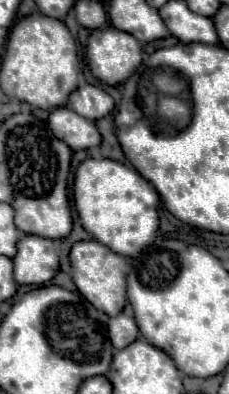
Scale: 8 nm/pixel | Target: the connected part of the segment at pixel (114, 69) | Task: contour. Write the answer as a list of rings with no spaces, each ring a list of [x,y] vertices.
[[[95,29],[87,41],[87,63],[91,73],[109,85],[127,81],[141,65],[143,49],[135,37],[119,29]]]

